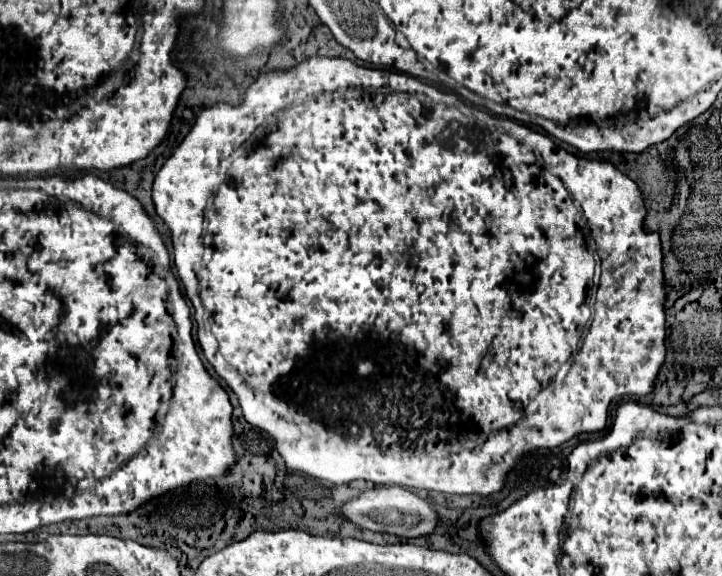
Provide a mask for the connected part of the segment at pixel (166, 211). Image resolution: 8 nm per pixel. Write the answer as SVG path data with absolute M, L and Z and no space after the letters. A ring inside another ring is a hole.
M311 57L309 61L297 65L297 67L289 69L289 71L271 71L271 73L259 75L259 79L249 85L241 105L217 103L217 105L201 111L201 115L197 117L197 121L195 121L193 129L189 131L189 135L183 139L183 143L175 149L175 153L165 161L165 165L155 175L153 203L155 203L157 215L171 229L177 273L179 273L179 279L181 279L181 283L185 287L187 297L191 299L191 303L195 307L195 321L197 321L197 335L199 335L197 339L199 339L199 345L203 349L205 359L213 365L215 373L239 397L239 405L243 409L243 417L247 419L247 423L251 423L251 425L255 425L259 429L265 429L269 435L273 435L273 439L277 441L277 449L279 449L281 457L287 463L287 469L303 471L303 473L307 473L307 475L311 475L315 479L321 479L321 481L327 481L327 483L333 483L333 485L343 485L343 483L349 483L349 481L355 481L355 479L365 479L365 481L371 481L375 485L415 487L415 489L425 489L425 491L439 491L439 493L445 493L445 495L491 495L491 493L495 493L495 491L499 491L503 487L503 479L505 479L507 471L515 465L515 461L525 451L553 449L553 447L569 441L577 433L599 431L599 429L605 427L607 407L609 407L611 399L621 397L621 395L639 395L639 397L649 395L653 391L653 383L655 383L655 377L659 373L659 367L661 367L661 363L665 359L663 255L661 255L659 233L645 233L643 227L639 225L639 219L645 217L645 207L643 207L643 199L641 199L639 187L627 175L617 171L611 163L589 161L589 159L575 157L573 153L569 153L565 149L557 149L553 145L553 141L549 137L541 135L541 133L535 133L535 131L531 131L531 129L527 129L527 127L523 127L523 125L519 125L519 123L515 123L511 119L487 115L487 113L483 113L483 111L479 111L475 107L465 105L457 95L445 93L439 87L423 83L423 81L411 77L411 75L405 75L405 73L371 69L371 67L359 67L359 65L355 65L355 63L347 61L347 59L339 59L339 57L333 57L333 59L331 57ZM533 151L537 151L543 157L545 169L543 169L539 157ZM571 231L581 231L585 239L583 239L583 235L581 237L573 237ZM587 236L595 239L595 253L597 255L599 253L598 256L599 258L601 257L601 271L599 273L593 273L595 271L595 261L591 263L591 259L587 259L587 255L575 255L575 247L577 247L577 253L583 253L583 245L585 245ZM593 280L599 280L599 289L598 285L593 283ZM587 295L597 295L595 315L593 315L589 329L587 329L587 321L589 321ZM539 395L541 395L541 403L537 403L537 407L529 411L529 405L535 403L535 399ZM459 429L475 431L475 433L471 433L467 437L469 443L465 443L465 445L459 443L457 445L457 439L453 437L455 435L453 431L459 431Z

